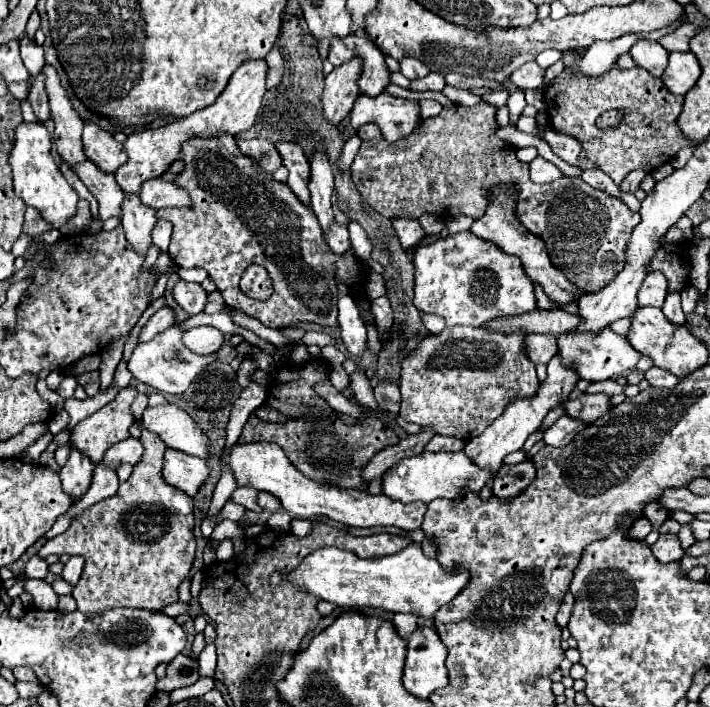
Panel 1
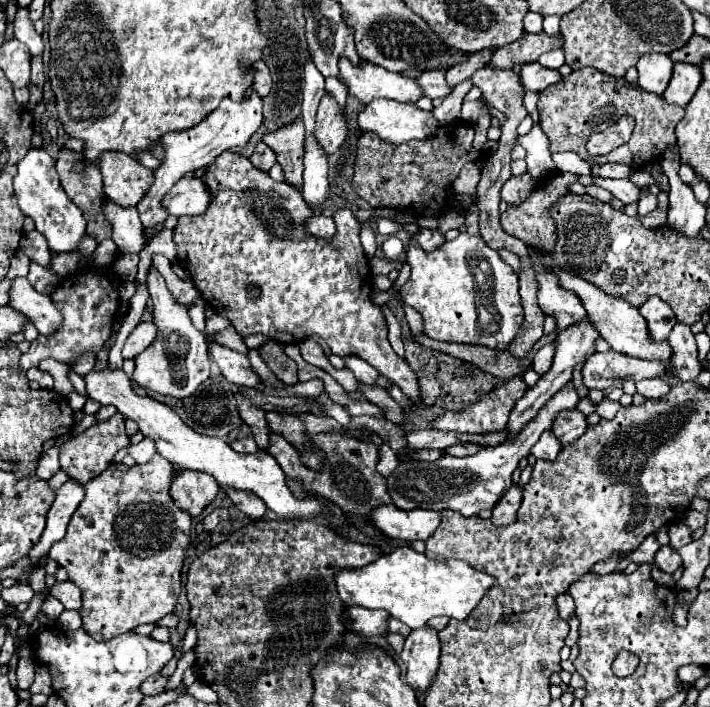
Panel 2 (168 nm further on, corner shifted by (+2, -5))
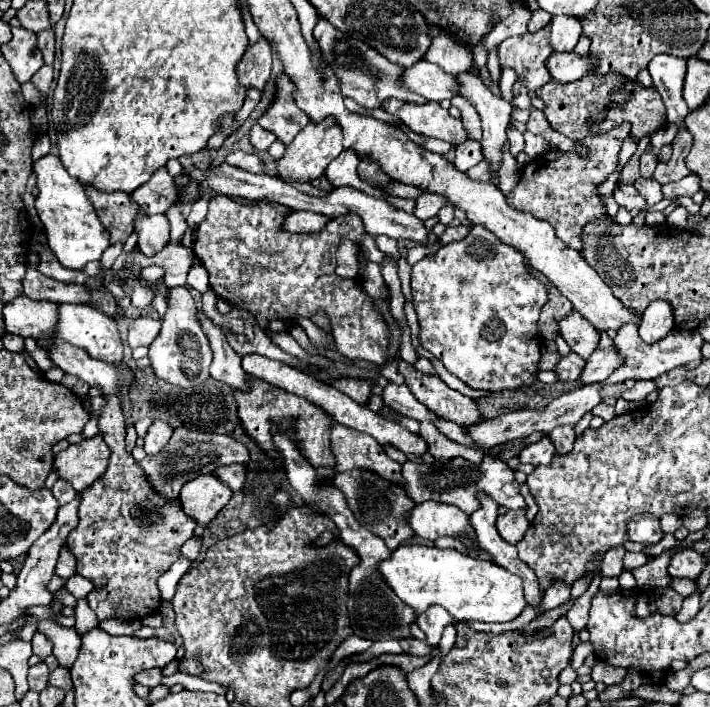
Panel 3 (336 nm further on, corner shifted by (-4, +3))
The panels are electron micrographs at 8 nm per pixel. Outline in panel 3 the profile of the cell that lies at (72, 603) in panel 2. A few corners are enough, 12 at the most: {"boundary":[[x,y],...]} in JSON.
{"boundary":[[85,598],[75,604],[75,629],[80,636],[99,624]]}

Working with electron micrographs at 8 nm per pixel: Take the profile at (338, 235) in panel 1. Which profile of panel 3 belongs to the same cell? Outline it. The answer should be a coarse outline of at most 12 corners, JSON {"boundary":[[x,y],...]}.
{"boundary":[[291,212],[287,232],[319,232],[331,218],[317,212]]}

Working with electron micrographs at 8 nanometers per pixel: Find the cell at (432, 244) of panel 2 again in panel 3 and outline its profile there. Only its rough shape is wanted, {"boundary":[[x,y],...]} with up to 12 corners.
{"boundary":[[447,226],[437,242],[449,244],[469,234],[467,226]]}

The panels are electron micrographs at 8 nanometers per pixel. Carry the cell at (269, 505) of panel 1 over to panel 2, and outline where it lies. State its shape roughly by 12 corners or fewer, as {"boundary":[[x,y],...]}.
{"boundary":[[221,486],[233,504],[251,520],[265,514],[265,504],[249,490]]}

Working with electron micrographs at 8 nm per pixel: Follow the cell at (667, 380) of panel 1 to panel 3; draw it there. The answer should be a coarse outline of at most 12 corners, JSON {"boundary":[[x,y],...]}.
{"boundary":[[655,380],[635,382],[621,396],[625,400],[645,400],[657,390]]}

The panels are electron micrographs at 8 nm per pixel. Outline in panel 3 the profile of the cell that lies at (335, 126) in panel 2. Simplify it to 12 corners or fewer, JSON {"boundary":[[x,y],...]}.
{"boundary":[[335,118],[309,122],[279,160],[279,178],[311,182],[343,150]]}

